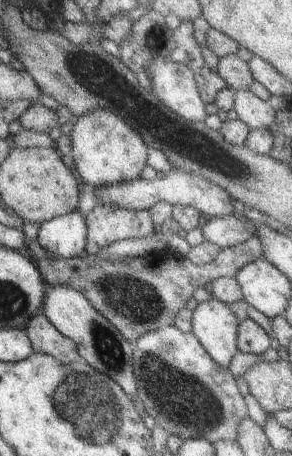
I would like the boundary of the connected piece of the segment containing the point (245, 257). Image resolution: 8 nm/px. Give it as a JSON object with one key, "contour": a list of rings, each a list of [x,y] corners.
{"contour":[[[253,235],[244,242],[221,248],[205,265],[195,265],[173,251],[141,257],[97,259],[35,257],[35,266],[45,285],[67,286],[80,291],[94,307],[128,341],[157,328],[172,325],[173,316],[184,307],[197,287],[221,276],[233,276],[241,266],[262,257],[262,245]]]}

